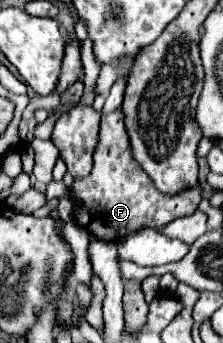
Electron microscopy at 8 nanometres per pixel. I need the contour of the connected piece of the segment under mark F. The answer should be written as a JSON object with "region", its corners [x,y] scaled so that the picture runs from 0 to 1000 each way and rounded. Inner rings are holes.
{"region":[[[529,315],[493,332],[457,332],[448,408],[422,443],[413,501],[377,519],[332,519],[332,536],[305,554],[305,577],[332,589],[332,647],[359,665],[439,700],[538,706],[592,676],[628,676],[637,665],[726,671],[753,647],[870,624],[906,583],[906,542],[888,536],[825,548],[780,571],[709,560],[673,513],[592,455],[556,332]]]}

